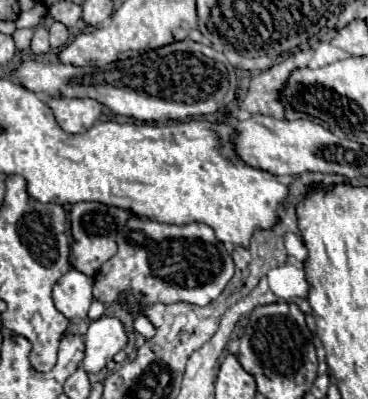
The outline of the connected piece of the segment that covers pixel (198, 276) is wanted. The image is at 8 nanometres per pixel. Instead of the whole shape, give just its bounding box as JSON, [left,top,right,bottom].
[93,216,233,306]

